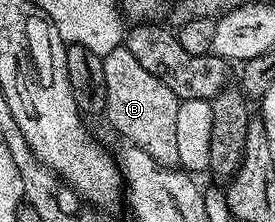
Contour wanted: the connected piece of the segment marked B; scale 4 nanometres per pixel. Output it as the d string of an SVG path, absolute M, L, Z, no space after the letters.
M124 45L115 47L103 57L103 72L107 76L107 104L104 117L109 117L109 122L122 134L130 146L138 146L151 160L161 166L176 167L179 163L179 143L175 141L175 116L179 116L181 102Z

